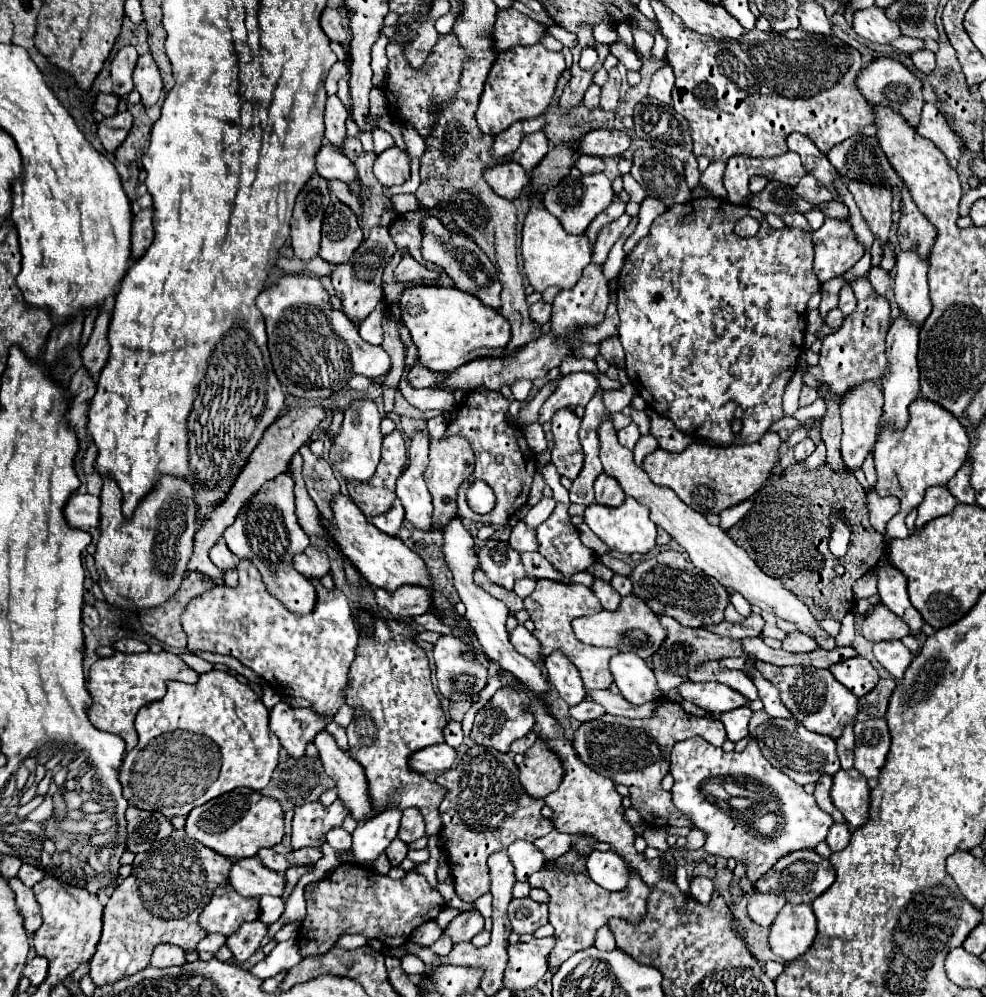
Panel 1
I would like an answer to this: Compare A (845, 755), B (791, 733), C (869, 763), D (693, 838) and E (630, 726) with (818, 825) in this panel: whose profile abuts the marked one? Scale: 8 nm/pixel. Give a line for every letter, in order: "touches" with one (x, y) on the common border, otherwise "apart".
A: apart
B: touches (774, 766)
C: apart
D: touches (703, 832)
E: touches (688, 738)

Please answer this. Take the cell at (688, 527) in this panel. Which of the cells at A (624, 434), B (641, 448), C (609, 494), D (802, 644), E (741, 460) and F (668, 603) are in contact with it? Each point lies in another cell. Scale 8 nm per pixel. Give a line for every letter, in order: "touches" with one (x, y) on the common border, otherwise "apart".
A: touches (622, 444)
B: touches (634, 459)
C: touches (617, 482)
D: touches (809, 636)
E: touches (671, 490)
F: touches (706, 574)

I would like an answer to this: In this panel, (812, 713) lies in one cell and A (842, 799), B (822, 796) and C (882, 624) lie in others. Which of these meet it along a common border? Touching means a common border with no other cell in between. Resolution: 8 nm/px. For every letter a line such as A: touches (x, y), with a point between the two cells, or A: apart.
A: apart
B: apart
C: apart

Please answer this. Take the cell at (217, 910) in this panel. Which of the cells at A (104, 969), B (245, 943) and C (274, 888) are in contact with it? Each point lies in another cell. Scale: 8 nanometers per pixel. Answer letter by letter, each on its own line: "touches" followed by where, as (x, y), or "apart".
A: touches (206, 904)
B: touches (241, 925)
C: touches (239, 892)

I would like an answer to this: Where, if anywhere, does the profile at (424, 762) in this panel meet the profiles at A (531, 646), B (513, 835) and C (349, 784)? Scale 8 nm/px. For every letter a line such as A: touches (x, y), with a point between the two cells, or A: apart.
A: apart
B: touches (449, 767)
C: apart

